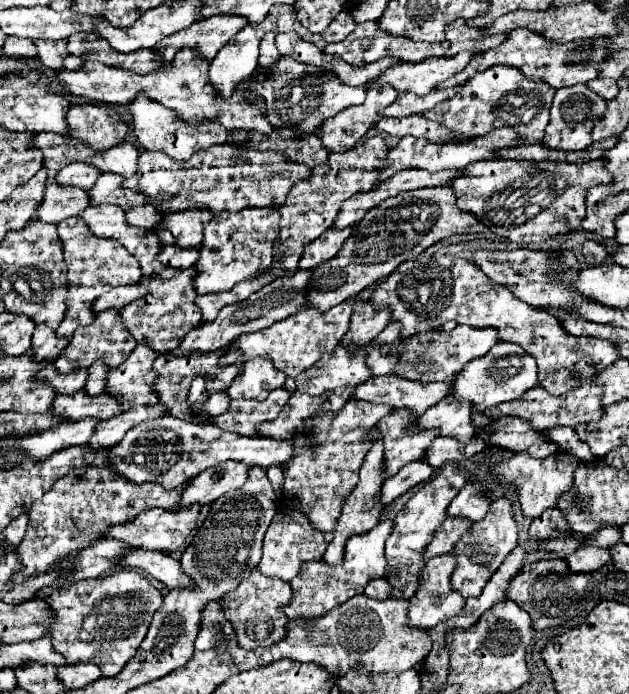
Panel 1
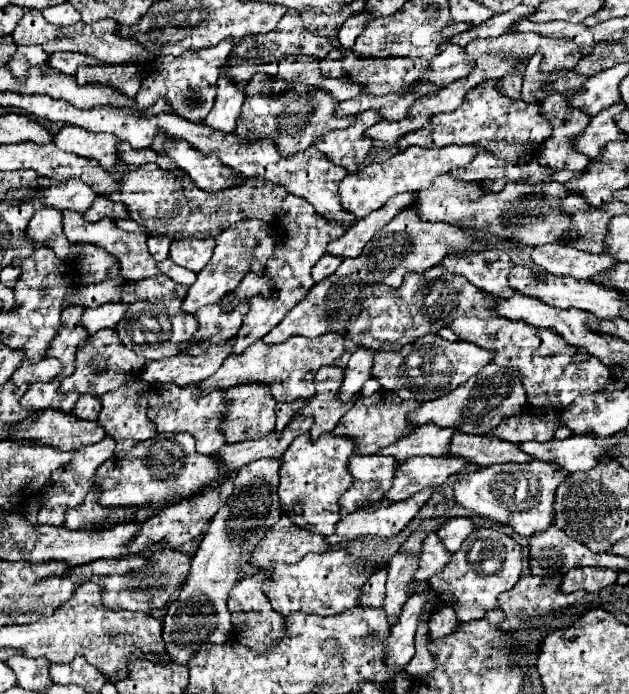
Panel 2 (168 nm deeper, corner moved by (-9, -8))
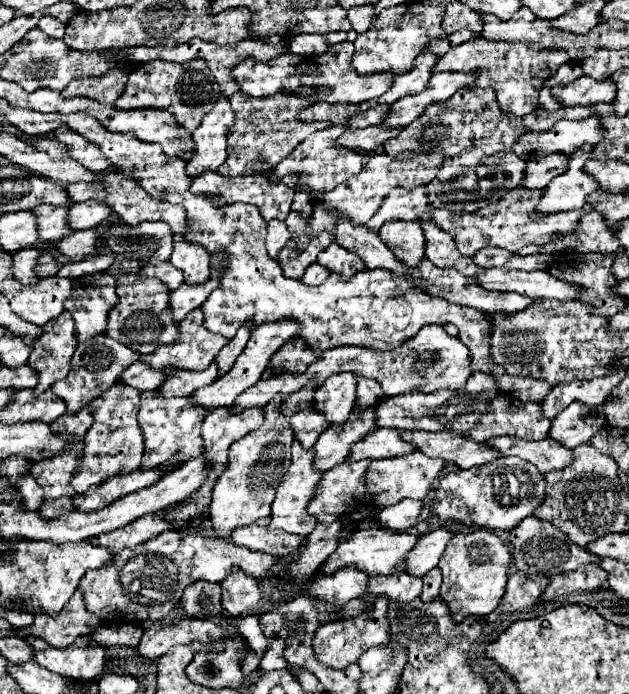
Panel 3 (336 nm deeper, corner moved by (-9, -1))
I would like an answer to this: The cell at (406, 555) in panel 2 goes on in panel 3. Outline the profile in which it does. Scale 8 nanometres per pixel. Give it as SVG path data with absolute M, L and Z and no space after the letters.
M376 595L376 601L374 601L374 607L370 613L360 615L356 619L338 619L338 621L322 625L314 635L316 657L322 663L326 663L328 667L346 667L348 663L358 661L360 655L364 651L368 651L370 647L388 643L390 641L390 633L388 633L390 627L388 627L388 619L386 619L388 603L390 603L390 599L386 595Z

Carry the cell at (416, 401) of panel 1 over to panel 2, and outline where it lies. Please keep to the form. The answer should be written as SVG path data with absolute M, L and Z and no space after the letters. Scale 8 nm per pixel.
M380 390L372 396L360 396L354 406L340 418L332 434L352 438L356 454L374 454L378 448L390 446L392 442L396 442L396 438L412 432L412 426L408 424L408 412L412 412L416 406L420 404L414 400L402 400L386 390Z

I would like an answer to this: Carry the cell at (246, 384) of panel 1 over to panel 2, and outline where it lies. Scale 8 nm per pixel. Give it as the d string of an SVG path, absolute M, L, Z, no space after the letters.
M246 384L226 390L228 414L220 424L220 432L228 444L264 438L274 430L276 400L268 394L268 386Z

